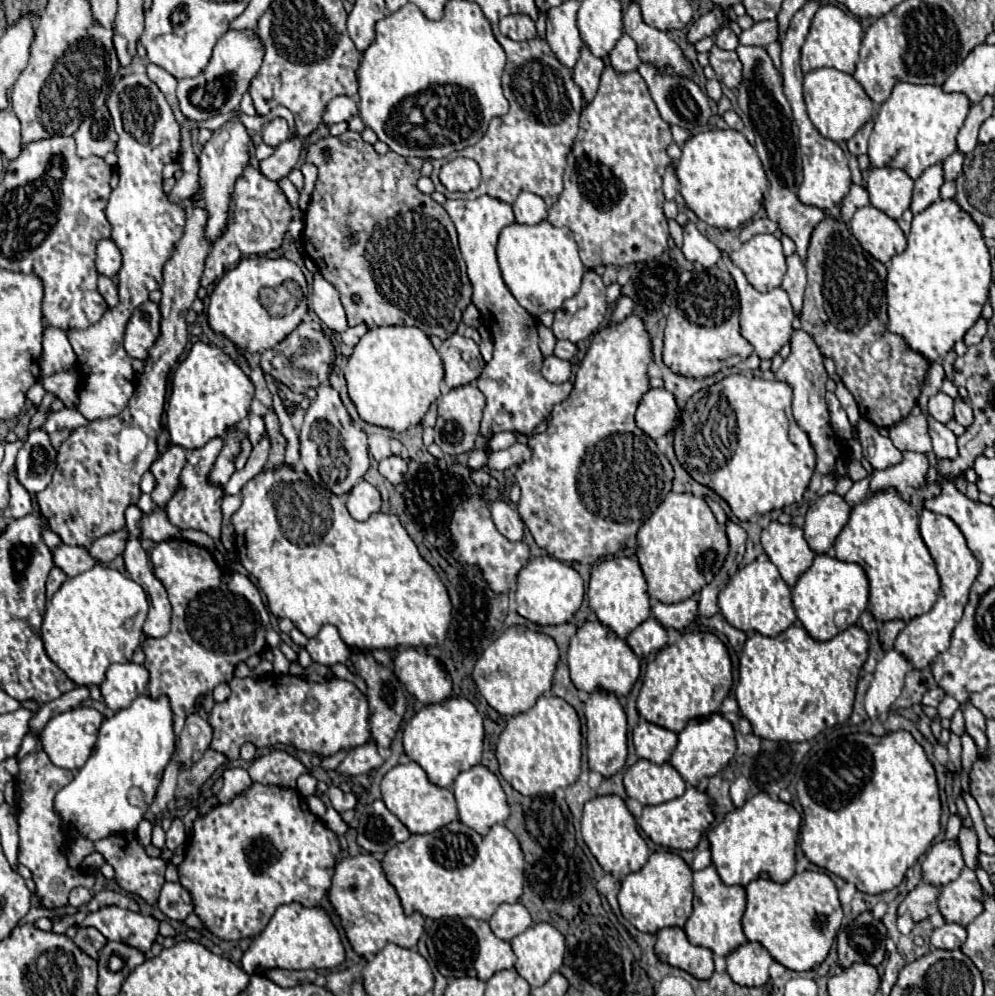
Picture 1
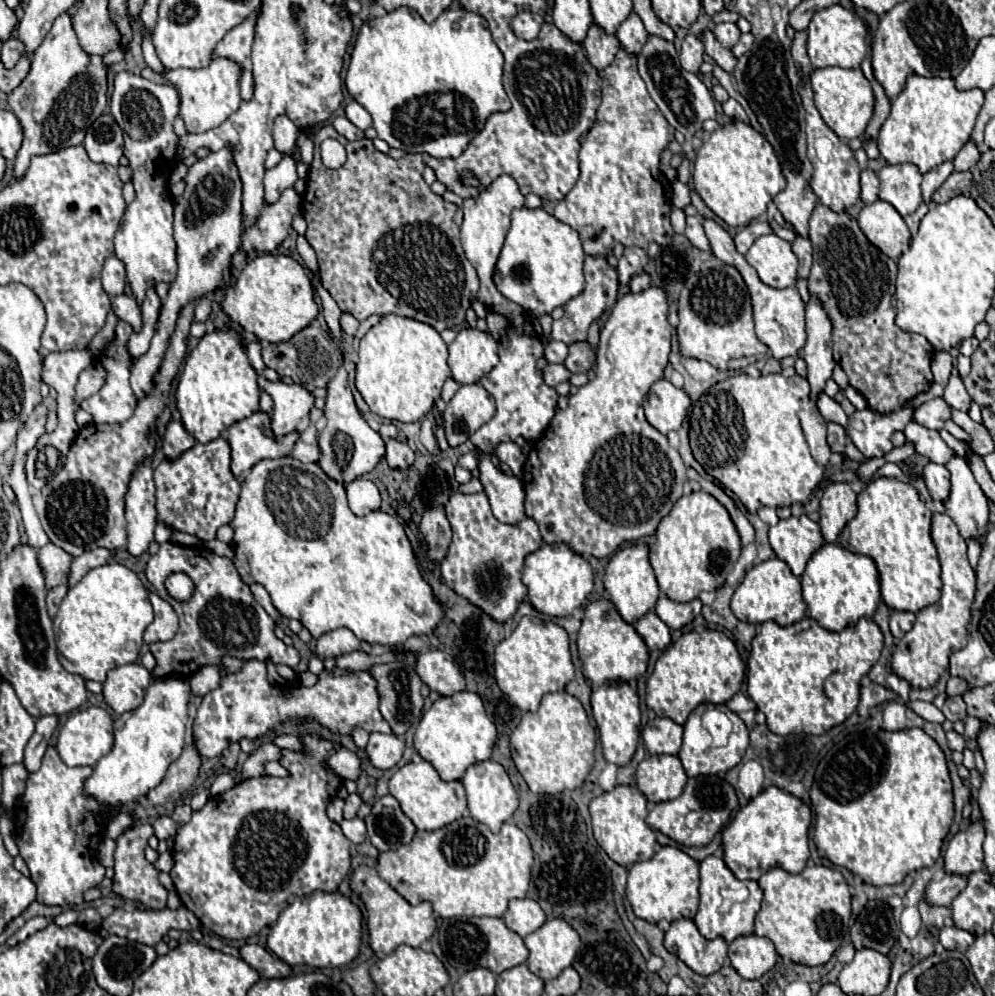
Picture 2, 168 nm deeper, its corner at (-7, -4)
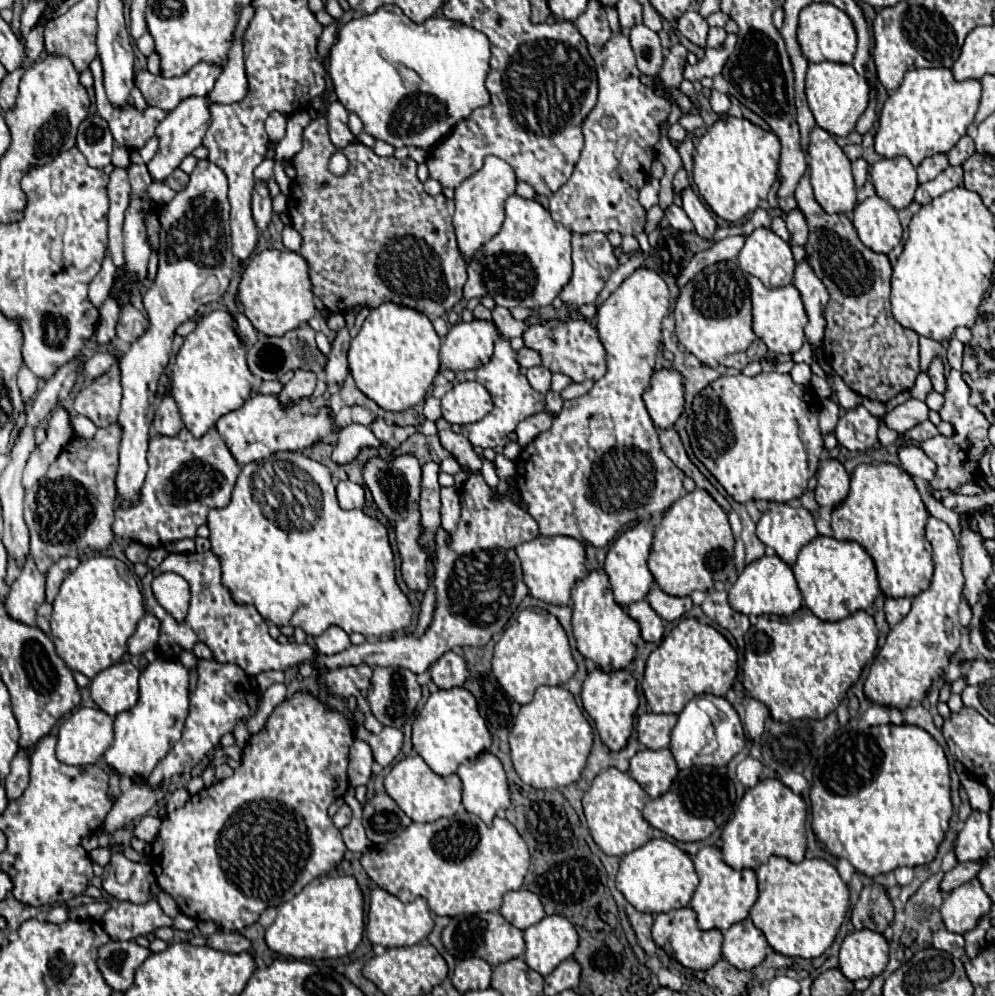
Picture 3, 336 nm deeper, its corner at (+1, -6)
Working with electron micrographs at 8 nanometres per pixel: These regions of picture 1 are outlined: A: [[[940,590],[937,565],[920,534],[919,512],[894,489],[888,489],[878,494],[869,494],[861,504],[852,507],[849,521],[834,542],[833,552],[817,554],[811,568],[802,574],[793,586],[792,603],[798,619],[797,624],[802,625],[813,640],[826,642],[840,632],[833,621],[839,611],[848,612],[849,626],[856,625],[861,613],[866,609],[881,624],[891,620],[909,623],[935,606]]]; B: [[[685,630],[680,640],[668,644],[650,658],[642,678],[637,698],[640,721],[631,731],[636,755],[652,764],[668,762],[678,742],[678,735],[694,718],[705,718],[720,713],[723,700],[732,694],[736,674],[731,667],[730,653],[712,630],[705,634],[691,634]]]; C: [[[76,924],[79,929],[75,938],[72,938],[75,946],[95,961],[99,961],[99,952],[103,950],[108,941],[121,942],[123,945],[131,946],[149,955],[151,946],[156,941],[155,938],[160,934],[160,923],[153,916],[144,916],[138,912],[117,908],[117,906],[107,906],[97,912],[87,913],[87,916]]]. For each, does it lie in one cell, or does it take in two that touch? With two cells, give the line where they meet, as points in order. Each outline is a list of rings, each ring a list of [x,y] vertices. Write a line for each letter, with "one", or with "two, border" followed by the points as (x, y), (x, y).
A: two, border (832, 553), (842, 561), (856, 563), (864, 571), (868, 583), (868, 608)
B: two, border (641, 719), (643, 718), (656, 725), (666, 727), (677, 735)
C: two, border (79, 928), (92, 926), (108, 940)

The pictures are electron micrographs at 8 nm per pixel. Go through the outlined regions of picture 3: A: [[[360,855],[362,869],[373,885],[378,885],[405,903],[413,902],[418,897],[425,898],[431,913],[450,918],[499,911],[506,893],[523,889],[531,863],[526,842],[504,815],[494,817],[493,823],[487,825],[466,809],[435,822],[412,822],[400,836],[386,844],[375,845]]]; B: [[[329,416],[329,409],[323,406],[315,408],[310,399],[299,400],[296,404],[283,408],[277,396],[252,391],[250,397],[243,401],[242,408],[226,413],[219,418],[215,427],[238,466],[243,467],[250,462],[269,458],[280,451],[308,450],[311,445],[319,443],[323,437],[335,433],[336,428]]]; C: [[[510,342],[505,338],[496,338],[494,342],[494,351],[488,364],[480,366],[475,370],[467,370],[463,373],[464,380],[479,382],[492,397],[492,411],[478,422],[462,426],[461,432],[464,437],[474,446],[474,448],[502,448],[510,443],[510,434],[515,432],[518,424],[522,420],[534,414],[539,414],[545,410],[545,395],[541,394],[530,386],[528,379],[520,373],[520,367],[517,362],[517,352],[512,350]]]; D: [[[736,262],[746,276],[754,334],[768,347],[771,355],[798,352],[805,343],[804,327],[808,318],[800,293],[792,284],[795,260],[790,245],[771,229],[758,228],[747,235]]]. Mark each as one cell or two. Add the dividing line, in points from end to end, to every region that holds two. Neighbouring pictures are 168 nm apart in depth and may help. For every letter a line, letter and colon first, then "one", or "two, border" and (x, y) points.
A: one
B: one
C: one
D: two, border (745, 273), (755, 275), (767, 287), (791, 284)

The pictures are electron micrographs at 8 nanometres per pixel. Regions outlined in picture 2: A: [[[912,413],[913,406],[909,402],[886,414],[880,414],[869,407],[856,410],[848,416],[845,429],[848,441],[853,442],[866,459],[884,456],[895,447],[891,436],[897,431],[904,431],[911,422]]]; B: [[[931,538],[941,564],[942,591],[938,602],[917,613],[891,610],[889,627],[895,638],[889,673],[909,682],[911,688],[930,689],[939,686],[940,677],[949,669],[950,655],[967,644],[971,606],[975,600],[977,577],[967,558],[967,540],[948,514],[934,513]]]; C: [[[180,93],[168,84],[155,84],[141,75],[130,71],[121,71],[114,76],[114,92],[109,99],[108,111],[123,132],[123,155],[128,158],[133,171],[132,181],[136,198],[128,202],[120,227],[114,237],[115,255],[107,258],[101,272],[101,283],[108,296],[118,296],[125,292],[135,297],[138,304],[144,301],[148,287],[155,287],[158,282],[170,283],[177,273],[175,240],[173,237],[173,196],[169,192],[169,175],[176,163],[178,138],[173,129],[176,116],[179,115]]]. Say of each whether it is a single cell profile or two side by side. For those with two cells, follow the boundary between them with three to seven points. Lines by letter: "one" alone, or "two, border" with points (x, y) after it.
A: one
B: two, border (915, 613), (911, 627), (896, 640)
C: two, border (114, 255), (124, 265), (128, 289)

